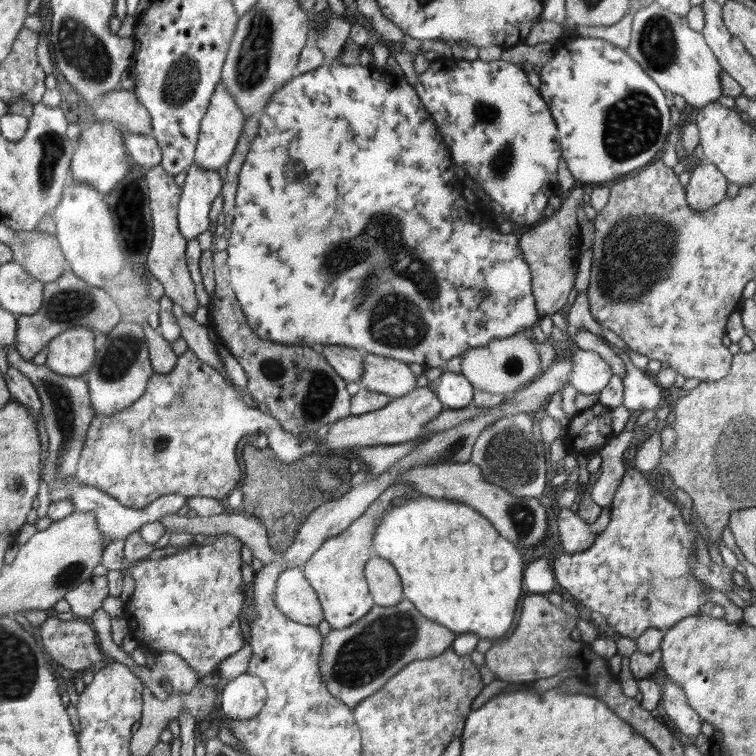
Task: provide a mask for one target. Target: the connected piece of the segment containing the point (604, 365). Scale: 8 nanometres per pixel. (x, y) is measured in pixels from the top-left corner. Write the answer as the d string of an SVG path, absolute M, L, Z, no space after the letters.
M579 349L573 353L572 361L569 383L578 393L598 394L612 379L611 366L597 352Z

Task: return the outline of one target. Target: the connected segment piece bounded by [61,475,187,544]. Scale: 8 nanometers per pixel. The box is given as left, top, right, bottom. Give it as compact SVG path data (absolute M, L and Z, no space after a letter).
M70 475L68 479L64 479L61 488L70 490L69 500L74 502L75 510L78 510L78 512L94 512L100 536L104 538L106 544L116 542L116 540L126 540L130 534L138 532L144 524L158 521L162 516L176 514L186 504L187 500L187 496L169 494L158 497L158 499L152 501L152 503L144 508L128 508L127 506L122 506L120 502L106 494L106 492L102 492L100 488L90 485L80 486L80 480L76 475Z

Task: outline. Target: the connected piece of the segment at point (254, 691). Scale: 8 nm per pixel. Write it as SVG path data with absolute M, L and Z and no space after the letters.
M244 673L224 686L220 696L220 710L227 720L248 721L258 715L266 699L264 681L256 675Z

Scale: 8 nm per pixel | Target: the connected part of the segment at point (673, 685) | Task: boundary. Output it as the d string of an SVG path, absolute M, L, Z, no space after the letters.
M668 676L664 678L664 695L660 704L664 705L662 713L670 719L676 730L694 737L702 732L701 719L689 706L680 683L674 682Z

